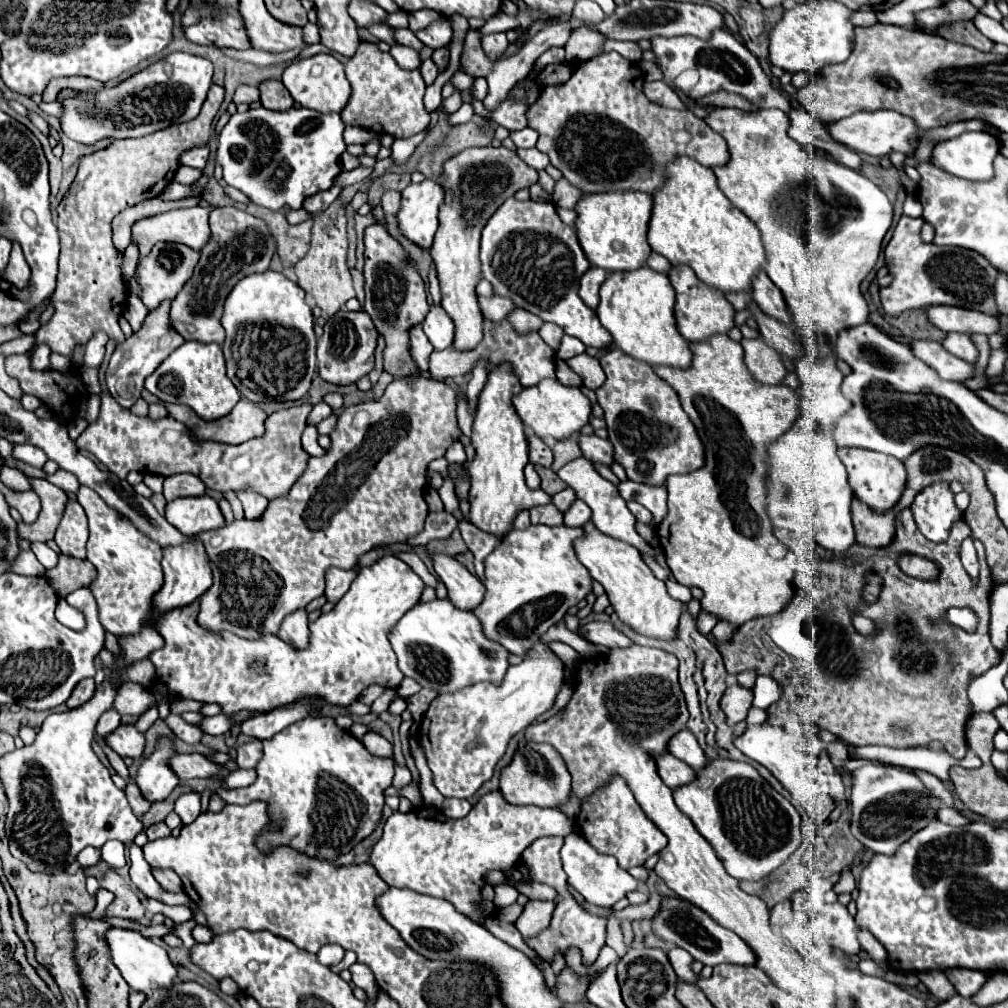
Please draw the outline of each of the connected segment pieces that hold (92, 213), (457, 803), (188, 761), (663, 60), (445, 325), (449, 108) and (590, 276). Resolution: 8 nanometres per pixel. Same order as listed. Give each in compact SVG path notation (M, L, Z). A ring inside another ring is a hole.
M212 85L208 91L208 97L202 105L202 111L196 119L186 121L182 125L170 125L162 131L156 131L152 135L146 137L138 137L138 139L122 139L122 141L114 141L110 147L96 151L94 155L82 157L80 159L80 169L76 175L76 181L70 185L68 193L64 195L64 199L58 205L58 233L60 233L60 273L58 273L58 285L56 291L52 295L54 301L54 315L48 323L44 323L38 333L34 335L38 343L46 343L50 345L50 349L54 353L72 355L74 345L86 345L86 341L94 335L94 331L106 331L108 337L116 339L118 343L124 341L124 333L118 327L118 317L122 315L124 307L126 307L126 287L122 281L122 255L116 253L114 245L112 245L112 229L110 223L112 219L126 207L132 207L140 201L144 201L146 197L158 197L162 193L162 189L174 179L174 173L178 169L178 157L182 151L192 149L192 147L200 147L206 145L210 141L212 135L212 119L218 113L218 107L224 99L224 89L218 85Z
M444 799L444 805L442 805L442 811L454 819L466 817L470 813L470 809L472 809L472 805L464 799Z
M190 753L190 755L172 755L168 759L168 765L170 769L174 771L174 775L182 781L186 779L194 779L194 777L210 777L210 775L216 775L222 767L208 761L204 755L198 755L198 753Z
M716 29L712 33L712 37L706 41L702 41L698 37L688 37L688 35L670 37L670 39L652 39L652 47L654 47L654 55L656 55L656 65L662 69L664 81L670 87L674 87L674 79L682 71L686 71L686 69L698 71L700 79L694 85L694 89L688 93L690 99L700 99L700 97L706 97L706 95L722 89L728 93L742 95L746 99L754 99L754 103L758 103L760 109L778 107L782 111L790 111L790 107L792 107L784 95L774 91L770 79L760 69L758 59L754 59L754 55L750 55L750 51L726 29Z
M440 307L440 311L432 311L426 315L424 333L434 345L434 349L448 349L454 341L454 323L448 313Z
M456 91L454 95L450 95L450 97L442 99L442 105L440 105L440 109L438 109L438 111L444 111L444 113L454 113L454 111L458 111L458 109L460 109L460 105L462 105L460 91Z
M590 267L584 275L582 275L582 279L580 279L580 291L578 291L578 295L580 295L580 299L588 305L588 307L596 307L598 305L598 289L600 289L600 285L602 285L602 281L606 279L606 271L602 271L602 269L598 269L598 267Z

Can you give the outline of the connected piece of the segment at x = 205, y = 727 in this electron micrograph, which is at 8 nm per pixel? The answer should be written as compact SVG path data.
M214 715L214 717L204 717L202 721L196 723L196 727L200 727L204 733L208 735L224 735L230 731L232 721L224 715Z

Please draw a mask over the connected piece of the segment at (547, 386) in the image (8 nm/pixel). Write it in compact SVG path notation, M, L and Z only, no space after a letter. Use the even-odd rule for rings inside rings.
M542 379L534 387L526 387L518 395L514 395L512 405L522 419L538 437L564 439L578 433L590 421L590 401L582 395L578 387L562 385L556 379Z

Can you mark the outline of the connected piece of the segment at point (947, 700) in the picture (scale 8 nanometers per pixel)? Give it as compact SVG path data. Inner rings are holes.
M908 509L898 511L896 535L888 547L880 547L880 549L870 547L870 557L866 557L868 547L860 543L856 543L854 549L846 553L834 553L834 559L830 559L828 569L820 573L820 577L816 579L816 585L812 587L812 589L818 589L818 587L824 589L828 585L828 595L820 597L820 595L814 595L810 589L808 591L798 589L792 601L780 613L772 617L758 617L758 619L746 621L738 631L734 631L732 643L718 643L712 635L708 635L708 639L722 653L726 671L730 675L738 675L742 671L754 669L756 675L772 677L782 687L782 697L766 709L770 725L784 725L792 719L798 719L802 723L812 721L818 727L834 733L836 737L840 737L842 741L854 747L862 747L862 745L916 747L916 745L928 745L930 741L938 741L952 757L962 759L966 755L964 737L966 737L966 723L970 719L966 683L972 675L988 671L1000 659L1000 653L994 651L990 643L989 599L994 583L990 577L990 567L986 563L984 545L974 539L978 561L980 561L980 579L978 579L978 585L974 585L960 563L960 543L966 537L972 537L972 531L966 525L966 521L960 519L950 529L950 537L946 539L946 543L928 541L918 531L912 513ZM900 551L922 555L934 561L940 567L940 577L936 581L920 581L920 579L904 575L900 567L896 565ZM868 567L872 567L884 581L880 597L872 605L864 605L862 601L864 573L868 571ZM951 607L975 609L979 621L974 633L966 633L964 629L956 625L948 625L946 611ZM854 611L860 611L862 615L874 621L876 625L874 635L864 637L854 629L852 619L850 619Z

